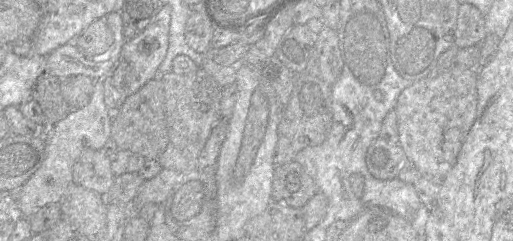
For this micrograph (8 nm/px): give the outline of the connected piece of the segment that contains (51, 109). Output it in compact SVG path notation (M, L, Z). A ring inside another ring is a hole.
M46 72L36 79L32 87L32 99L40 105L48 126L55 125L72 110L62 95L60 79Z

